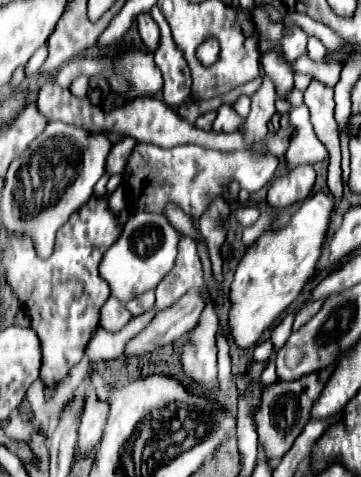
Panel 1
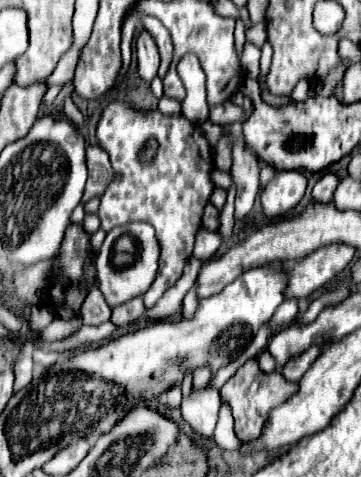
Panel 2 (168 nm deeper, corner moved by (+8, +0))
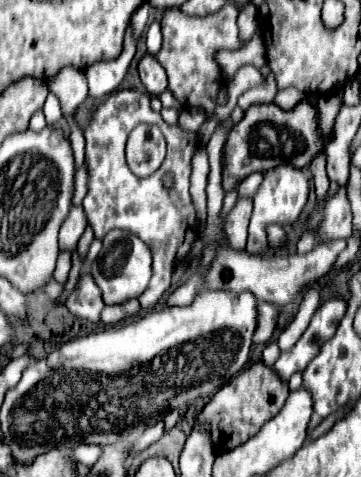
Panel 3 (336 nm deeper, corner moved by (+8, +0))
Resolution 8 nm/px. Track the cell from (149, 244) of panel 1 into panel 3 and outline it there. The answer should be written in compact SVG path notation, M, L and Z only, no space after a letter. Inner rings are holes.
M112 230L104 236L104 248L92 264L92 278L102 290L106 304L122 304L124 300L138 298L152 276L152 254L150 248L132 232Z

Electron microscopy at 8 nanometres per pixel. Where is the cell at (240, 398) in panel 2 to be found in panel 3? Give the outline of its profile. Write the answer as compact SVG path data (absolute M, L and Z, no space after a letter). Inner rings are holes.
M258 362L242 370L236 378L232 378L226 386L222 386L204 406L204 410L198 416L198 422L210 424L216 452L220 452L220 446L222 450L230 450L248 440L250 436L254 436L264 426L264 422L276 416L278 410L284 406L288 394L290 394L288 384L272 368Z

